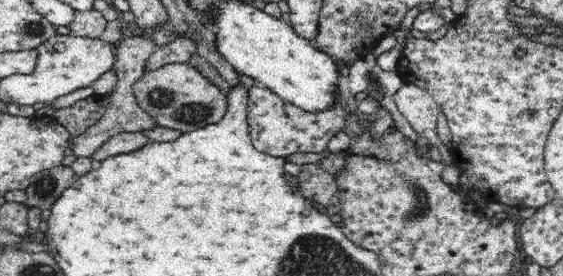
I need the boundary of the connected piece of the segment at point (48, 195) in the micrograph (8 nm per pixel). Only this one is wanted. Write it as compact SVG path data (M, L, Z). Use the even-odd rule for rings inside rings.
M68 161L63 165L42 171L31 177L31 184L25 189L27 192L26 206L32 209L46 211L51 209L62 191L68 189L77 175L69 167Z

